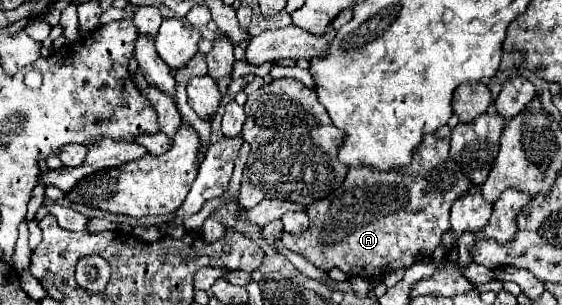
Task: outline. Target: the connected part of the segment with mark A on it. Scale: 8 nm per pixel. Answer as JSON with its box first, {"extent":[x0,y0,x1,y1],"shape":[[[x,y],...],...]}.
{"extent":[281,134,475,278],"shape":[[[427,134],[425,142],[421,142],[421,146],[417,148],[417,154],[413,154],[413,166],[405,166],[405,170],[377,174],[375,170],[349,168],[345,182],[335,192],[307,206],[309,228],[301,234],[283,232],[281,244],[291,252],[301,254],[307,262],[325,272],[337,266],[347,276],[381,278],[395,272],[397,268],[409,268],[425,258],[429,258],[429,262],[435,262],[433,252],[441,246],[443,234],[449,230],[449,208],[473,186],[475,184],[451,164],[449,140],[437,140],[433,134]]]}

